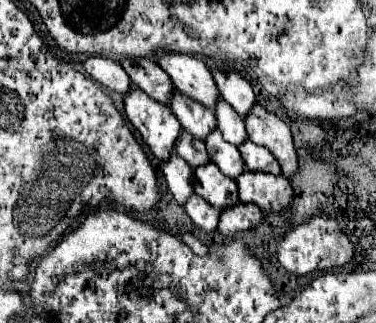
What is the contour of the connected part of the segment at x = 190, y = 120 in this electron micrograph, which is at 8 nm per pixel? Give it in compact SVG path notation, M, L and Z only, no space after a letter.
M183 92L173 94L171 102L169 102L171 112L177 116L177 120L181 122L183 130L187 130L189 134L193 134L195 138L205 138L211 130L215 130L215 116L213 110L205 108L203 104L199 104L197 100L185 96Z

